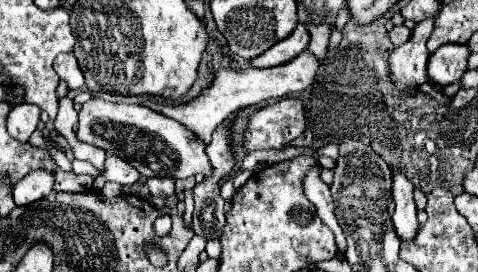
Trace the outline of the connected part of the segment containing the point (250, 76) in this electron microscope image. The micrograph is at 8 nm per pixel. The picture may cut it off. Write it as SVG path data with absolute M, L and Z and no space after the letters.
M302 52L294 60L280 64L280 66L274 66L274 68L262 68L262 70L260 68L220 68L220 70L214 72L210 86L204 88L194 100L180 104L180 106L156 104L156 102L146 100L144 106L152 108L152 110L156 110L156 112L160 112L168 118L178 120L180 124L190 128L200 140L204 140L204 144L208 144L216 126L222 124L230 112L236 112L236 108L260 104L264 100L286 98L294 92L308 88L314 82L318 66L320 66L320 60L316 60L310 52Z

